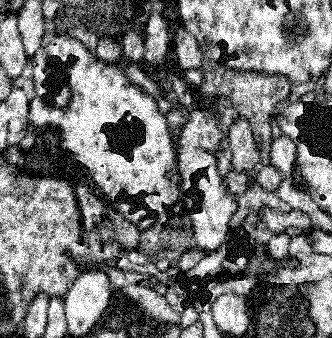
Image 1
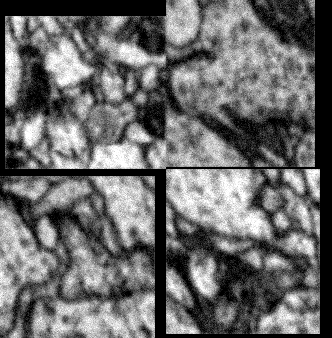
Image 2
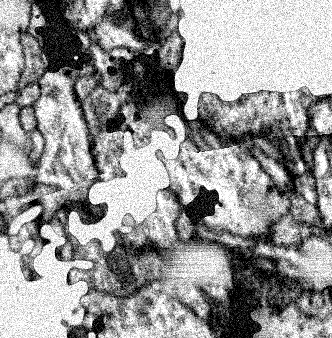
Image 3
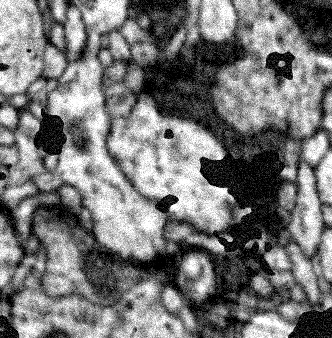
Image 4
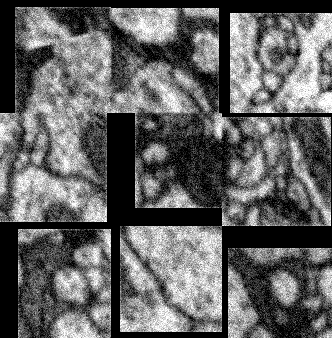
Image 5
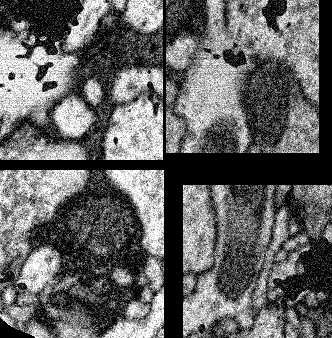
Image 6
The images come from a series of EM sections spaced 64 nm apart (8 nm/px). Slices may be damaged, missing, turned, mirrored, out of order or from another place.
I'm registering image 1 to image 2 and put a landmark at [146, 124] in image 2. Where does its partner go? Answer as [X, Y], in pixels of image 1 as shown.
[129, 228]

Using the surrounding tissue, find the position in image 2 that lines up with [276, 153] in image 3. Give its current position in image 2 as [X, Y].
[259, 150]

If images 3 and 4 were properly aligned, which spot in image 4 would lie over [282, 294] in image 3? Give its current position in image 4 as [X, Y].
[262, 298]

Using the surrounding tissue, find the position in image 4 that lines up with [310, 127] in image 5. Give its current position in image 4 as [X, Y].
[77, 127]

